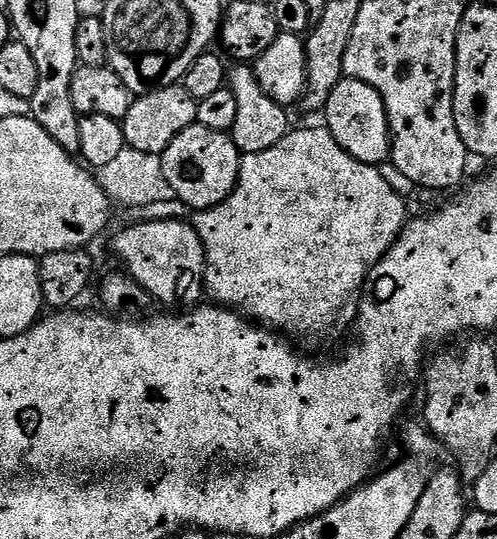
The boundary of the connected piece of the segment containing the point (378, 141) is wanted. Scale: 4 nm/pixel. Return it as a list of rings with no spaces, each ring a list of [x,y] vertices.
[[[346,78],[337,82],[337,86],[333,86],[333,94],[329,94],[329,102],[325,109],[326,116],[325,127],[333,134],[333,138],[337,138],[337,142],[350,156],[357,158],[357,162],[379,166],[382,165],[382,160],[386,161],[390,157],[391,133],[387,131],[385,102],[381,102],[381,94],[377,94],[377,90],[373,90],[373,86],[369,86],[360,80]]]

